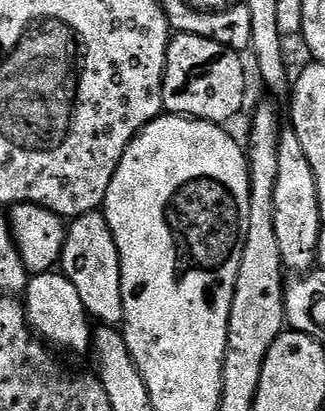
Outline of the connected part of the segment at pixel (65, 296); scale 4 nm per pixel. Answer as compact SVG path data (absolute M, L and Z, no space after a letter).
M52 270L33 276L26 285L24 306L26 320L30 322L34 334L47 344L63 347L66 351L91 350L92 319L84 309L84 301L80 301L80 293L76 293L76 285L72 285L66 275Z

